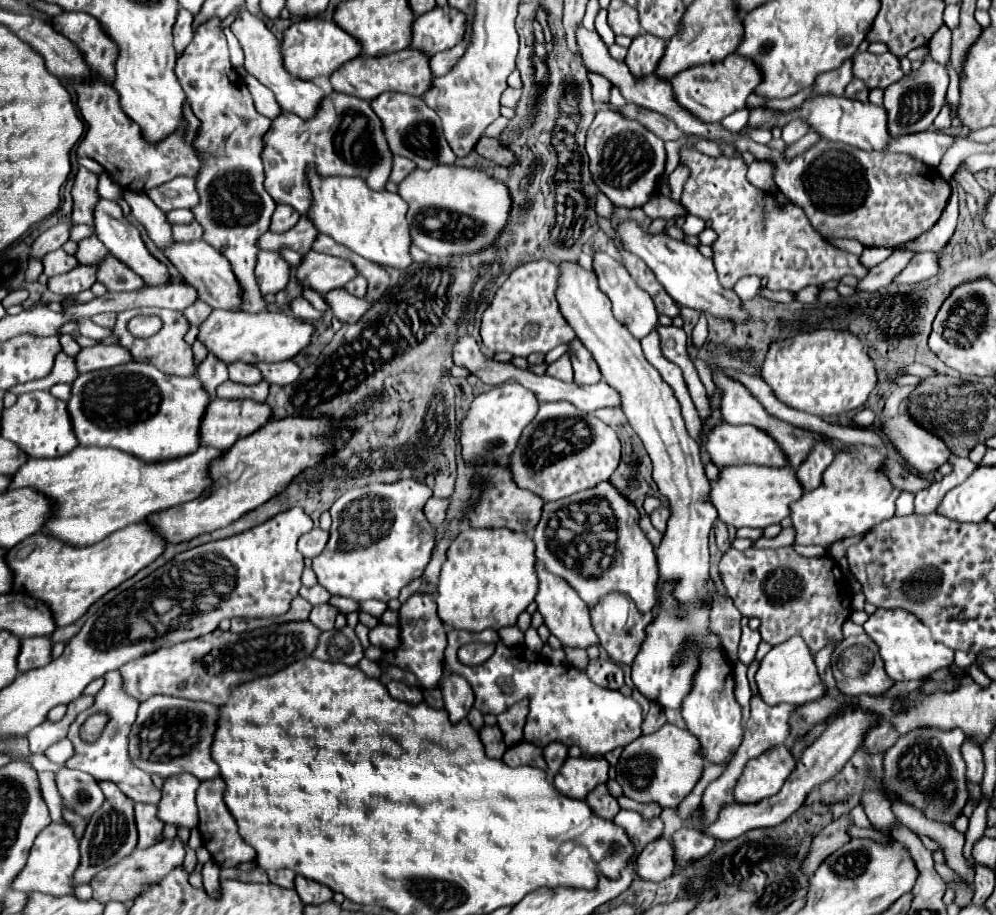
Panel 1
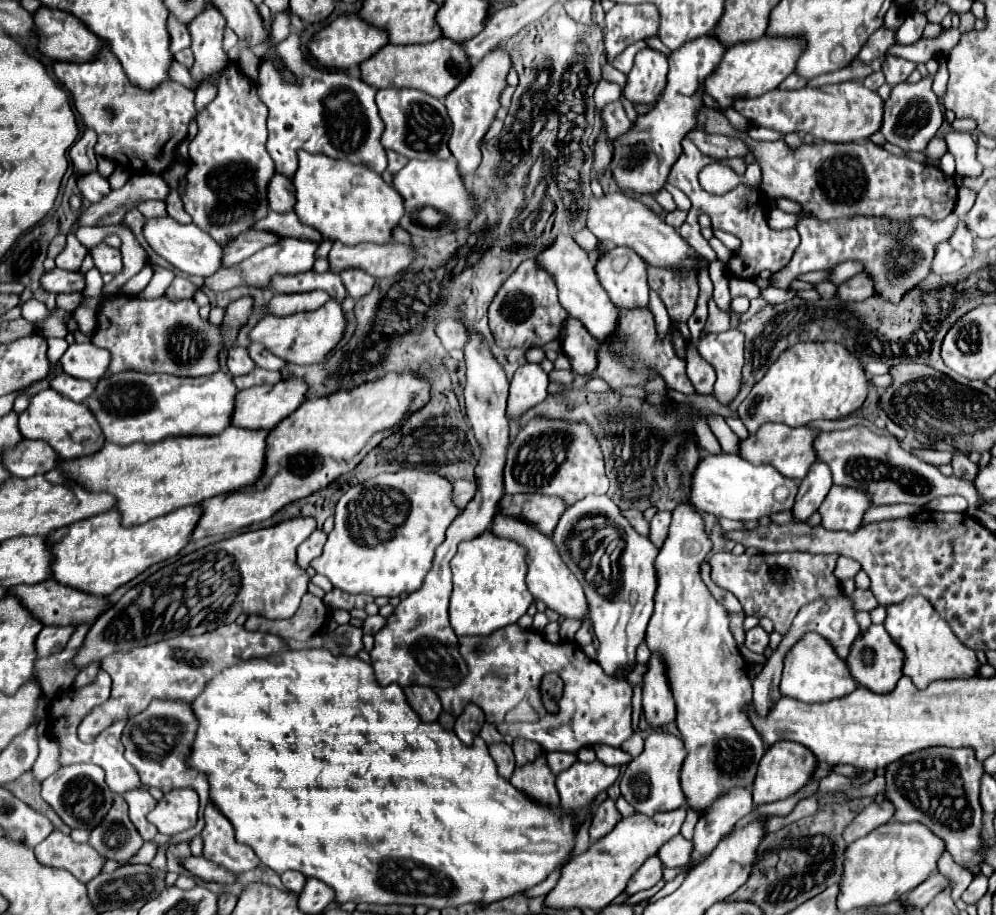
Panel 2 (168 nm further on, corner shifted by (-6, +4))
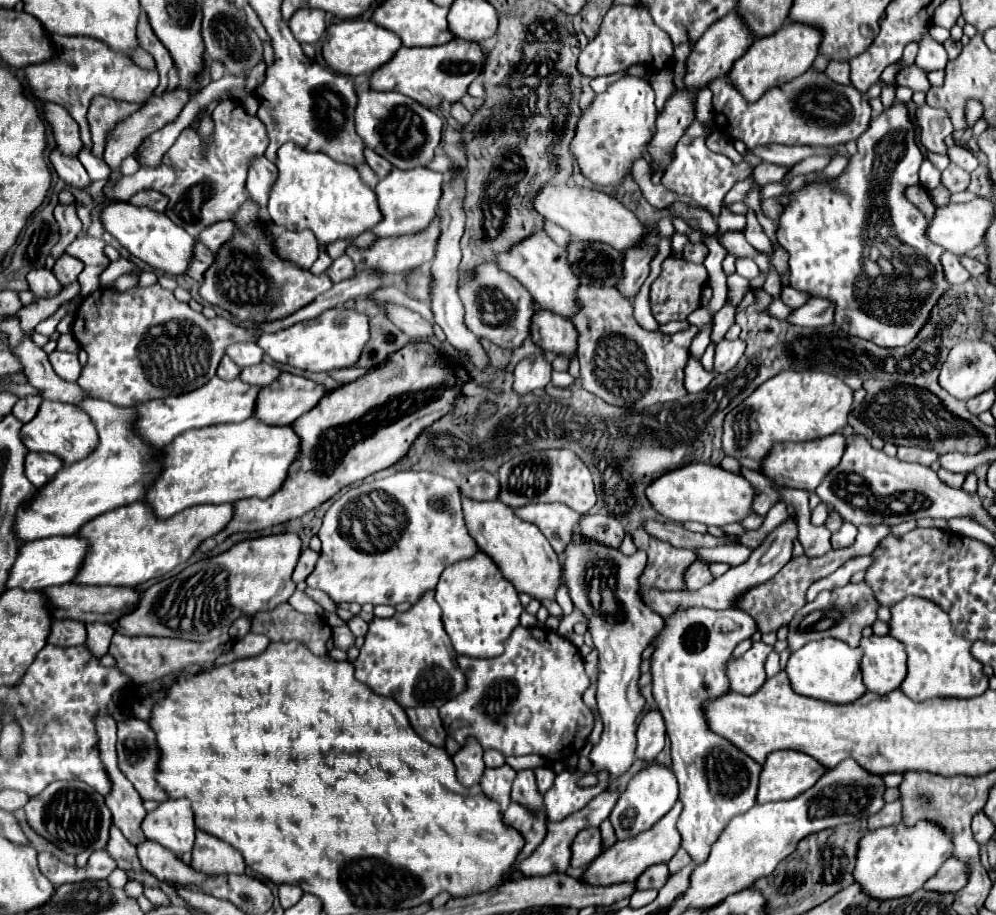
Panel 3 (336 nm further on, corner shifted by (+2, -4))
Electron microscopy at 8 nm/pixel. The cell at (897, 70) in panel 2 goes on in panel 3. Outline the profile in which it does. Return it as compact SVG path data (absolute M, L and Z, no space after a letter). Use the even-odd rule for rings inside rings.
M911 65L907 69L903 69L899 75L897 75L897 81L899 85L905 85L913 91L929 91L929 79L927 79L927 71L917 67L917 65Z

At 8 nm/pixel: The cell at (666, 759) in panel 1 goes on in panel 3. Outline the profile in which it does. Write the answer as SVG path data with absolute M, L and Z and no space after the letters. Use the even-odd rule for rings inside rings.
M647 767L643 771L639 771L637 775L633 775L633 779L629 781L629 787L625 793L621 793L615 809L611 811L611 825L615 829L615 835L619 841L623 839L631 839L643 831L647 831L649 827L653 827L667 811L671 811L671 807L677 801L677 779L673 775L671 769L667 767Z

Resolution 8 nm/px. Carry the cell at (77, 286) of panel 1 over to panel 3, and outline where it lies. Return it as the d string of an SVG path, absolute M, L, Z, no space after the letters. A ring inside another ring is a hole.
M45 267L31 269L27 273L27 283L29 283L29 291L35 297L55 297L61 291L61 285L57 283L55 275Z

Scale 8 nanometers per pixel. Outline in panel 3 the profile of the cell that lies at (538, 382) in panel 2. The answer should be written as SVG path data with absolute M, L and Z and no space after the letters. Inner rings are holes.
M533 353L517 363L513 373L515 375L513 389L521 395L533 393L535 389L545 387L551 381L551 373L553 373L553 367L543 357L543 353Z

